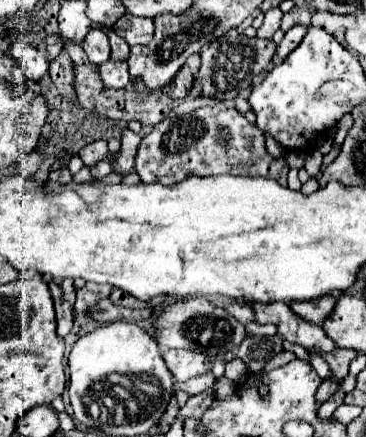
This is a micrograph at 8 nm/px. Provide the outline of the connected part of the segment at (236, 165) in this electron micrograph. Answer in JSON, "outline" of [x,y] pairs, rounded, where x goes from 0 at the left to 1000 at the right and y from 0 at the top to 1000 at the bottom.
{"outline":[[[612,236],[585,245],[552,245],[497,268],[459,268],[415,291],[377,332],[366,391],[388,419],[470,423],[519,400],[667,400],[667,405],[732,405],[781,423],[787,378],[776,364],[749,364],[727,346],[721,304],[672,277],[661,259]]]}

